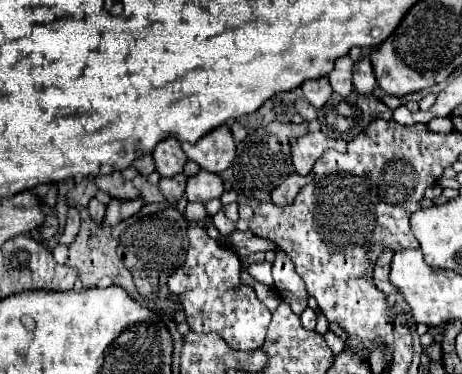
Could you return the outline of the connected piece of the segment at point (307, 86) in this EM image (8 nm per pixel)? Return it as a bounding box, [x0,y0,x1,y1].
[301,76,333,110]

